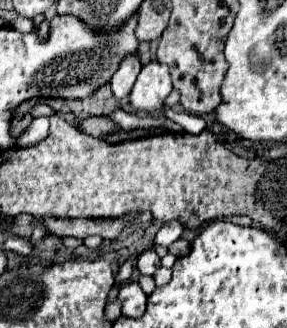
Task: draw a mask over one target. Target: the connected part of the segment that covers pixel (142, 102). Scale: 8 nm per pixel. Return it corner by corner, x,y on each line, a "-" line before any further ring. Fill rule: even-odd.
157,61
145,65
129,93
129,105
133,111
153,113
163,109
167,95
171,93
173,83
169,69

